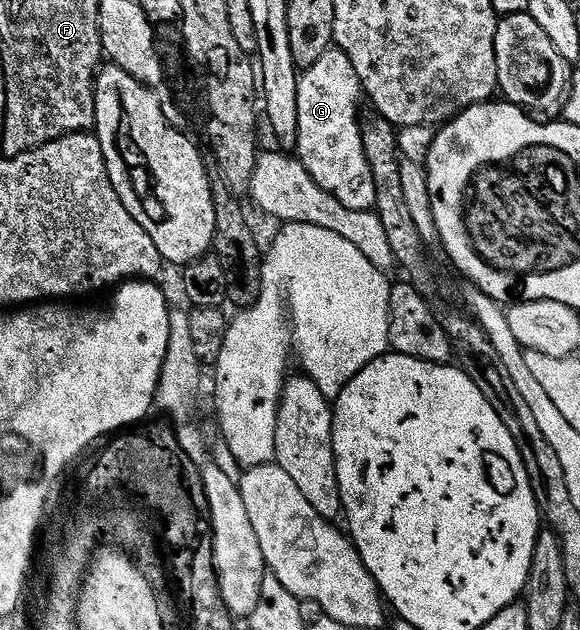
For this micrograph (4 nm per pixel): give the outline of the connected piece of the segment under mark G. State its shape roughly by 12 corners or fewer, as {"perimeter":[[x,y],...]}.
{"perimeter":[[331,46],[298,75],[295,155],[327,194],[372,209],[361,83]]}

